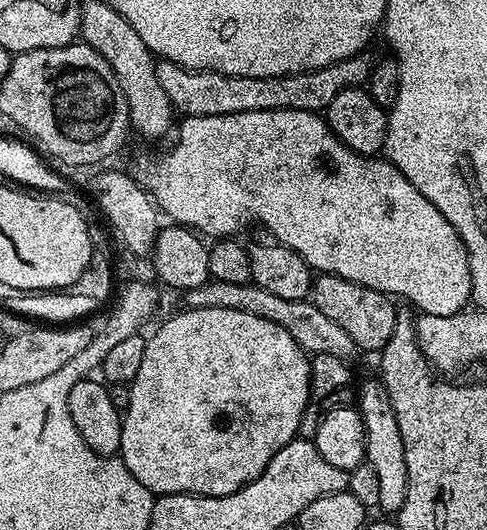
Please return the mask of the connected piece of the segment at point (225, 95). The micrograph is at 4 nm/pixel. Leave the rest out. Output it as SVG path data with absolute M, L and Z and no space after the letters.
M361 53L326 68L288 76L252 77L230 76L220 72L186 69L166 58L155 62L154 70L160 87L168 95L175 110L185 118L206 118L208 115L236 114L240 111L258 110L312 110L324 111L332 99L344 89L357 88L369 80L371 58Z

